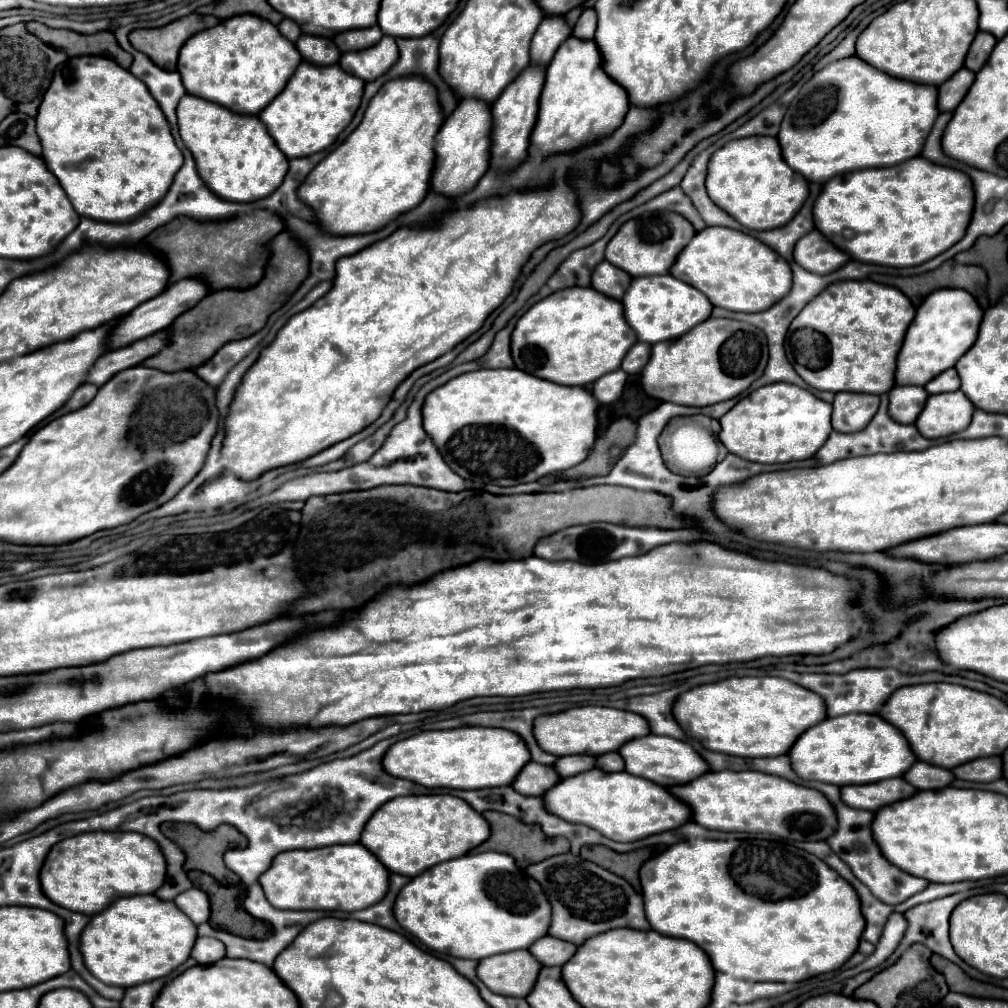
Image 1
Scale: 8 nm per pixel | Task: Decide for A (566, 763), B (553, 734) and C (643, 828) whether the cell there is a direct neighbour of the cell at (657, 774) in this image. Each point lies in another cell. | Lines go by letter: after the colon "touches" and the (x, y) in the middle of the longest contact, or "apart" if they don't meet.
A: apart
B: touches (633, 739)
C: touches (646, 779)

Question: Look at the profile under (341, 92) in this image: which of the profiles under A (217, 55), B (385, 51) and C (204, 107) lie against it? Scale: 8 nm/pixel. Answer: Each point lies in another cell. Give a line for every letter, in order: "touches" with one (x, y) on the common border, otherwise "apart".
A: touches (280, 91)
B: touches (351, 74)
C: touches (272, 138)

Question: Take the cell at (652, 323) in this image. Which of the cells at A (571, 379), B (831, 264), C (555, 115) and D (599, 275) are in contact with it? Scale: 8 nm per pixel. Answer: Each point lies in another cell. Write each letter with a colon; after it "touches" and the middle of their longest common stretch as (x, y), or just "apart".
A: touches (627, 321)
B: apart
C: apart
D: touches (627, 288)

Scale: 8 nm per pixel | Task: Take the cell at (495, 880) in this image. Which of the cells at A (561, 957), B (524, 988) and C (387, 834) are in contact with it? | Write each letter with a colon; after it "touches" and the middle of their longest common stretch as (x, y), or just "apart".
A: touches (537, 939)
B: touches (503, 952)
C: touches (439, 863)

